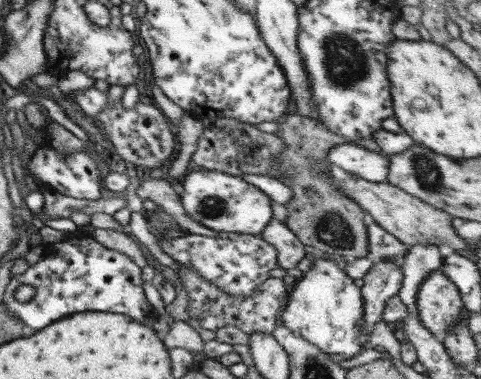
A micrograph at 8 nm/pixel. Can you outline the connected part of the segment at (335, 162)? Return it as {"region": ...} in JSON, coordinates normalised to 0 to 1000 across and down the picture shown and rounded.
{"region":[[[730,375],[692,388],[680,422],[713,459],[738,462],[763,478],[805,480],[809,462],[809,412],[794,401],[767,398]]]}

